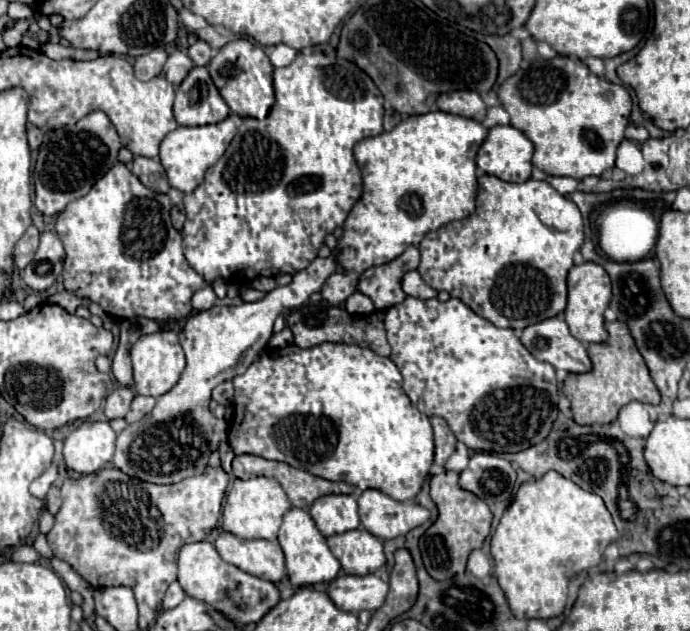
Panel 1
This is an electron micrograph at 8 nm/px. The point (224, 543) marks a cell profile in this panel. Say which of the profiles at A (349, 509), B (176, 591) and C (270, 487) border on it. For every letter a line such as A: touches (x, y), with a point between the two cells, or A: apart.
A: apart
B: apart
C: touches (246, 538)

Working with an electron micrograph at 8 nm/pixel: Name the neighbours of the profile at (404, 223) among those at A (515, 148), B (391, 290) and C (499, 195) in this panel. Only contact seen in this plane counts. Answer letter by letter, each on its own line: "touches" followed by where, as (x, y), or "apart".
A: touches (479, 149)
B: touches (386, 262)
C: touches (456, 220)

